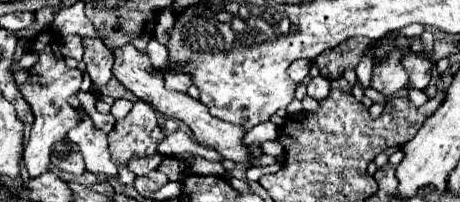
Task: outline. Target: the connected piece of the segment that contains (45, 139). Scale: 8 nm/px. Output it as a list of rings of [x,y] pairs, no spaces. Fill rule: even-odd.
[[[44,30],[34,38],[30,50],[40,56],[40,60],[32,66],[32,72],[36,76],[32,76],[30,80],[26,80],[20,86],[24,100],[32,106],[32,112],[34,112],[34,124],[32,124],[30,138],[24,148],[24,164],[28,168],[30,178],[38,178],[40,174],[50,170],[52,146],[56,142],[62,142],[66,138],[66,134],[70,132],[70,128],[74,128],[78,124],[78,108],[72,108],[68,104],[68,96],[72,96],[80,90],[82,72],[66,66],[64,56],[60,52],[60,44],[56,42],[56,40],[60,40],[60,36],[48,34],[48,32],[54,32],[54,30]]]

